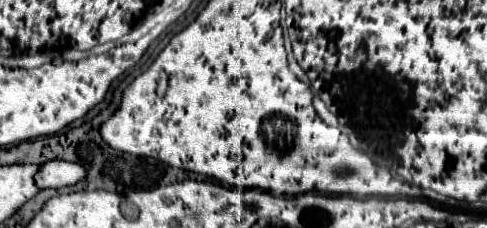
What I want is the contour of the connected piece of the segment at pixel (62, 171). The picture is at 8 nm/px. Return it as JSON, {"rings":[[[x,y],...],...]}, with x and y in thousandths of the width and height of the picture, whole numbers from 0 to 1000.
{"rings":[[[103,702],[86,719],[82,754],[74,763],[74,807],[82,825],[127,825],[168,798],[181,772],[181,746],[164,719],[136,711],[136,702]]]}

